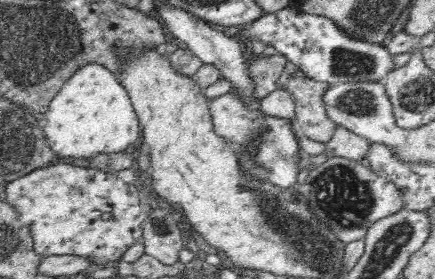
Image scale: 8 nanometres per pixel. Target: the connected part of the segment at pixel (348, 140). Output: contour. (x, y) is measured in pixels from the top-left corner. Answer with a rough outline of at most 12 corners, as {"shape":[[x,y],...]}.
{"shape":[[337,126],[326,143],[327,157],[361,161],[370,143]]}

